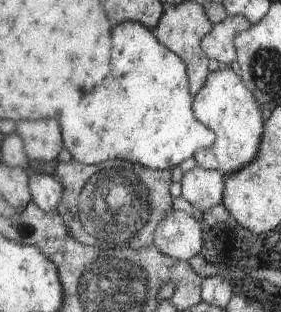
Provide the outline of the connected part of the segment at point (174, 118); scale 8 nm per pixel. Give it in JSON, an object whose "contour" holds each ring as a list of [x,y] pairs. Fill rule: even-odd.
{"contour":[[[141,23],[114,25],[112,35],[114,33],[116,37],[112,39],[116,41],[116,49],[112,49],[112,73],[108,73],[108,81],[84,93],[76,105],[64,107],[64,113],[57,117],[63,147],[68,149],[73,159],[87,166],[106,160],[124,160],[151,170],[172,170],[202,148],[210,148],[217,137],[213,130],[195,117],[194,96],[189,90],[189,79],[182,59],[164,47],[151,29]]]}

